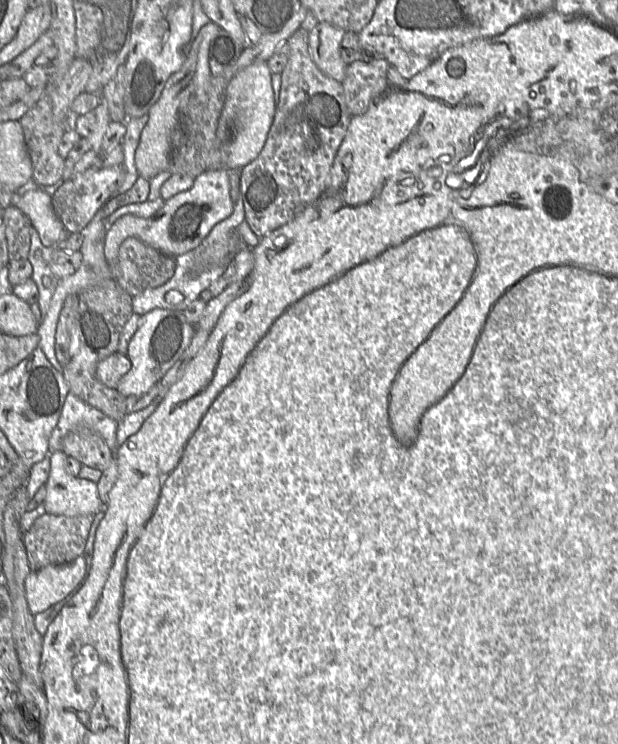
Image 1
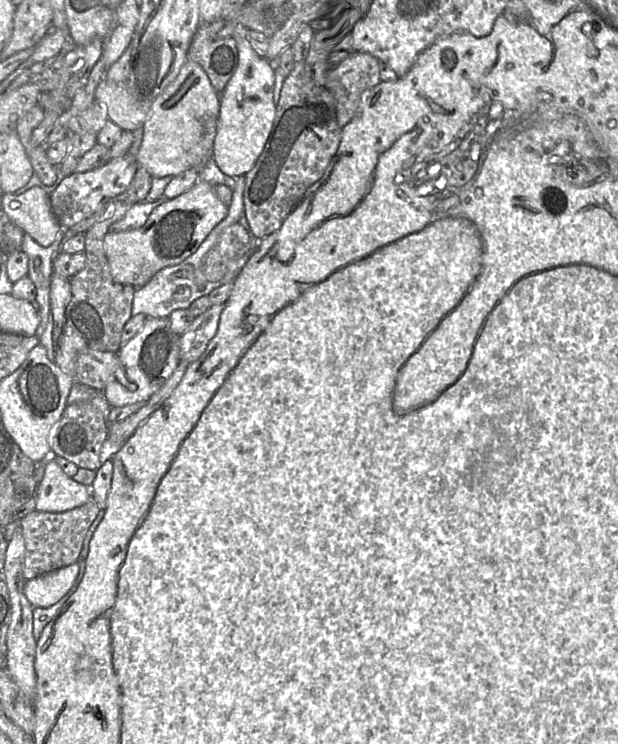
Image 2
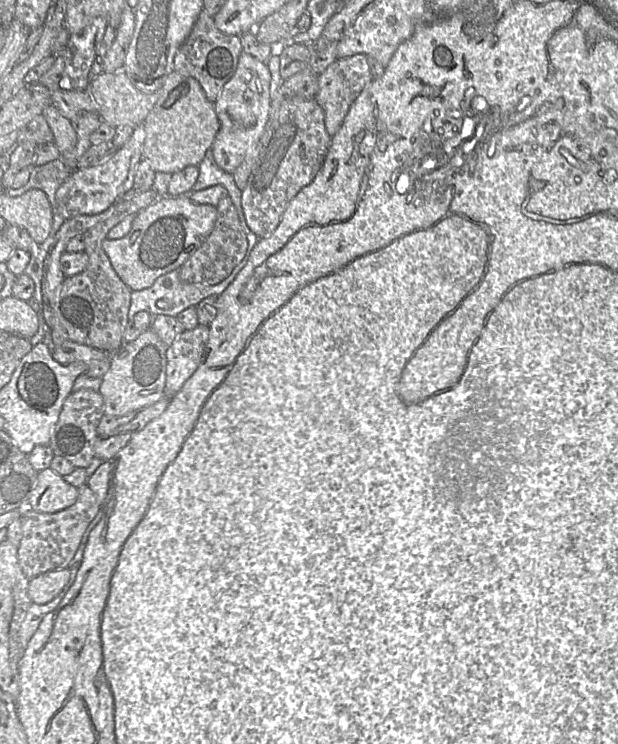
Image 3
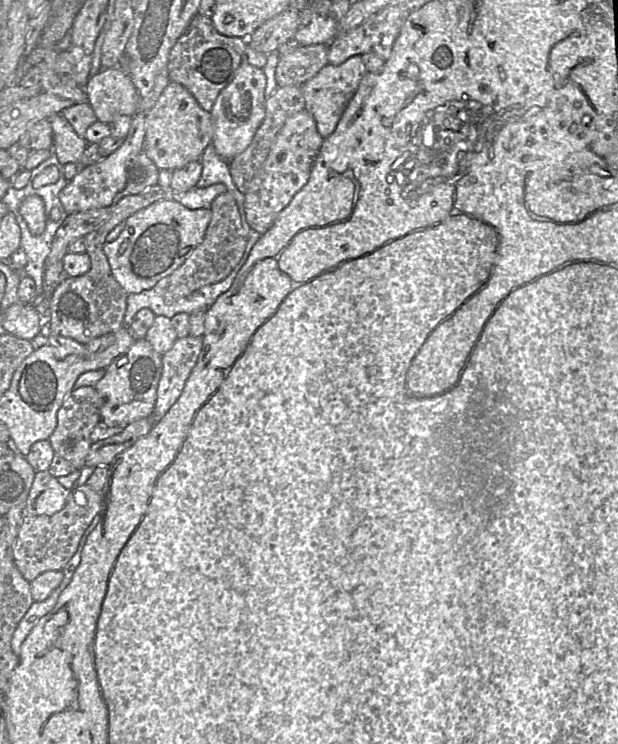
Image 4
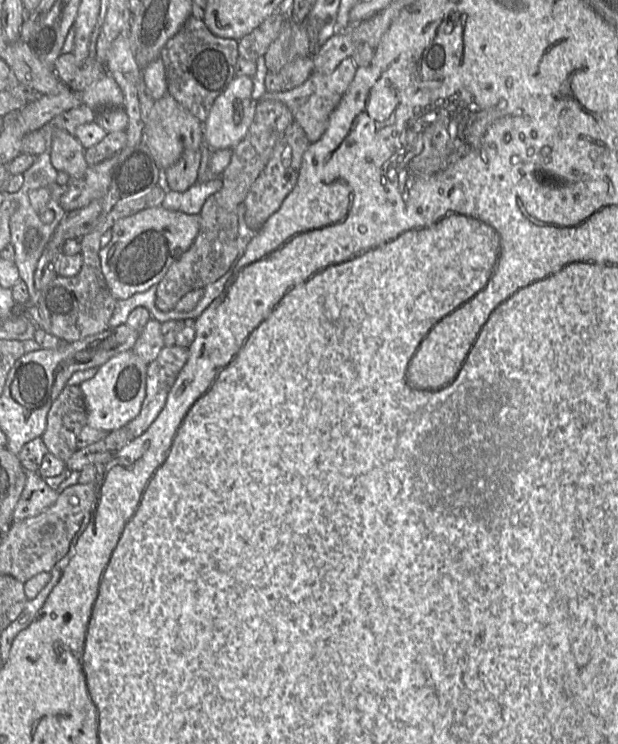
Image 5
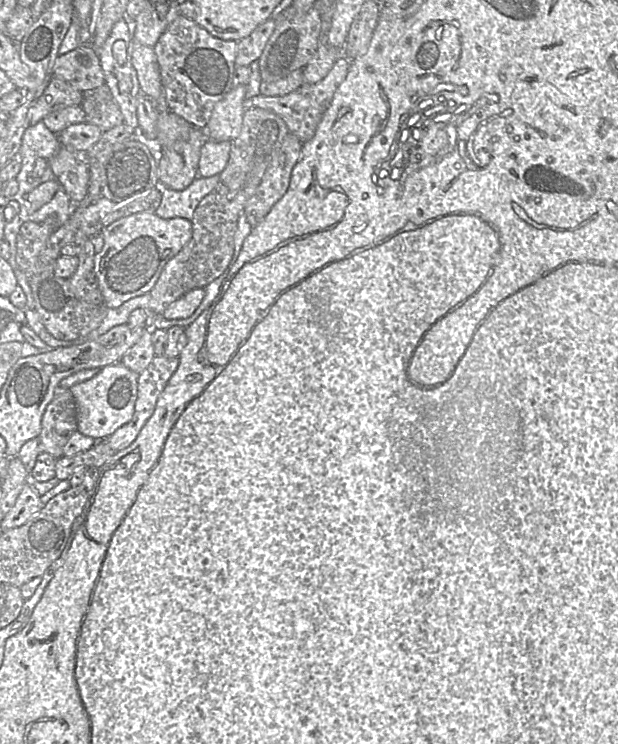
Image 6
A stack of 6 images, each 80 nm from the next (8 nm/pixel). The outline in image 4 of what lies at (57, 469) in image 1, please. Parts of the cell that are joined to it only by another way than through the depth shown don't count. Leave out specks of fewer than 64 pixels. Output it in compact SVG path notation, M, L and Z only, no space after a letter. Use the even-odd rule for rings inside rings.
M48 471L37 472L24 503L25 516L50 516L63 509L70 490L64 488Z

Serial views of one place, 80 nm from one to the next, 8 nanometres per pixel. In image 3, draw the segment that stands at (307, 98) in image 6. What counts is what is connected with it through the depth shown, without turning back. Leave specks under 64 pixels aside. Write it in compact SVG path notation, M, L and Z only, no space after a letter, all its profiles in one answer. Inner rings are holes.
M364 54L337 59L319 75L319 88L315 100L324 111L325 127L331 137L338 132L351 105L373 79L367 56Z

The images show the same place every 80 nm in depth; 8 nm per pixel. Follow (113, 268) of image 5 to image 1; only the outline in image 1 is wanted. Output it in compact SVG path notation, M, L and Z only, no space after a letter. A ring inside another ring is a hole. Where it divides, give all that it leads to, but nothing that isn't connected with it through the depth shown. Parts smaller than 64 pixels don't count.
M228 169L207 170L195 178L194 184L189 190L180 192L165 200L162 208L153 216L149 218L142 218L133 214L121 216L108 227L106 232L104 254L108 265L111 267L112 264L115 264L119 247L128 237L138 238L161 253L172 257L177 257L195 249L217 223L230 216L233 212L234 202L231 198L230 188Z

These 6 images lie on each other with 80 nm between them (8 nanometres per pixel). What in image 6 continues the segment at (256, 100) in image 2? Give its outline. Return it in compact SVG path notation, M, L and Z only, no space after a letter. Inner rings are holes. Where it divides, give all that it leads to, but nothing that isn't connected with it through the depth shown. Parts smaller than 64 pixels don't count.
M246 85L232 88L212 111L211 117L205 127L205 135L216 142L232 141L238 137L242 127L246 99Z

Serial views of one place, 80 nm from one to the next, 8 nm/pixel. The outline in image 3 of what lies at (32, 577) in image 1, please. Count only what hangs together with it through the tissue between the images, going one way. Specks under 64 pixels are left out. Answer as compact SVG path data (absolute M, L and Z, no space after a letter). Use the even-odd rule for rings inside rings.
M69 568L50 571L31 579L28 595L34 604L44 605L53 600L70 579Z

